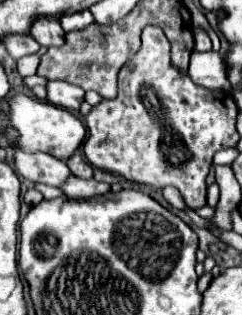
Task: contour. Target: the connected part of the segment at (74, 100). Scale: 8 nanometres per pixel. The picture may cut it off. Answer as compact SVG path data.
M52 80L46 82L46 92L48 92L48 102L54 106L62 106L68 110L78 110L80 104L84 102L84 90L80 86Z

